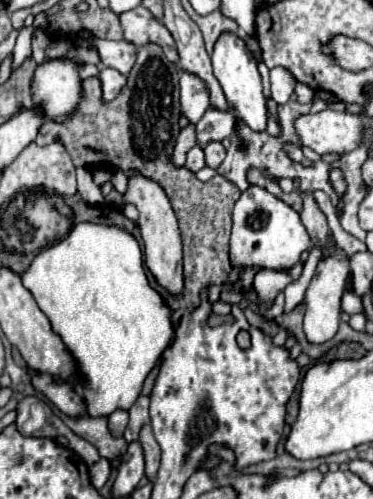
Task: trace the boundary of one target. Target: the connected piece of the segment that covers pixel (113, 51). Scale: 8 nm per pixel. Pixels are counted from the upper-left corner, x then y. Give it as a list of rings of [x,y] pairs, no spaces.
[[[94,38],[90,48],[94,48],[98,52],[100,62],[102,62],[104,68],[114,68],[124,76],[130,74],[134,62],[136,62],[136,46],[128,44],[126,40],[112,42],[112,40]]]

